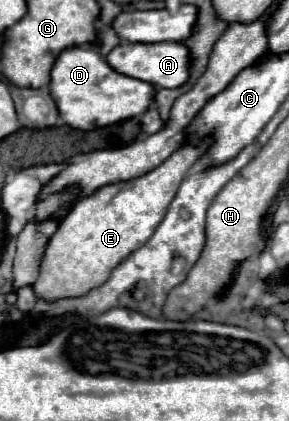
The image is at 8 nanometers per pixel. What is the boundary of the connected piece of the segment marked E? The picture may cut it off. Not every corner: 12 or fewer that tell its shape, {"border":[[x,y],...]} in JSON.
{"border":[[187,144],[145,176],[67,214],[35,294],[79,298],[151,238],[185,174]]}

